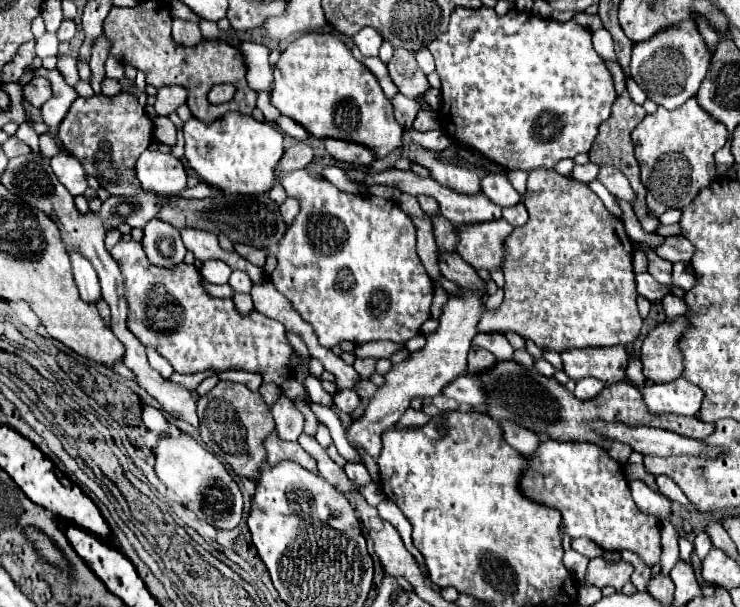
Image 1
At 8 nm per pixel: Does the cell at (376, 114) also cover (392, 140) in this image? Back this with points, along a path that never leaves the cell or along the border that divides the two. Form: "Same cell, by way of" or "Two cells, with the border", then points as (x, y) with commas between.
Same cell, by way of (380, 130)

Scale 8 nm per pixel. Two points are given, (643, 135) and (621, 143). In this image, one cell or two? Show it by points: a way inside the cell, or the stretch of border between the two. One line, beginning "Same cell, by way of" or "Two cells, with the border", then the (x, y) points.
Two cells, with the border (647, 114), (644, 120), (634, 128), (631, 135), (633, 157), (636, 157), (638, 164), (640, 164), (640, 178), (647, 192)

